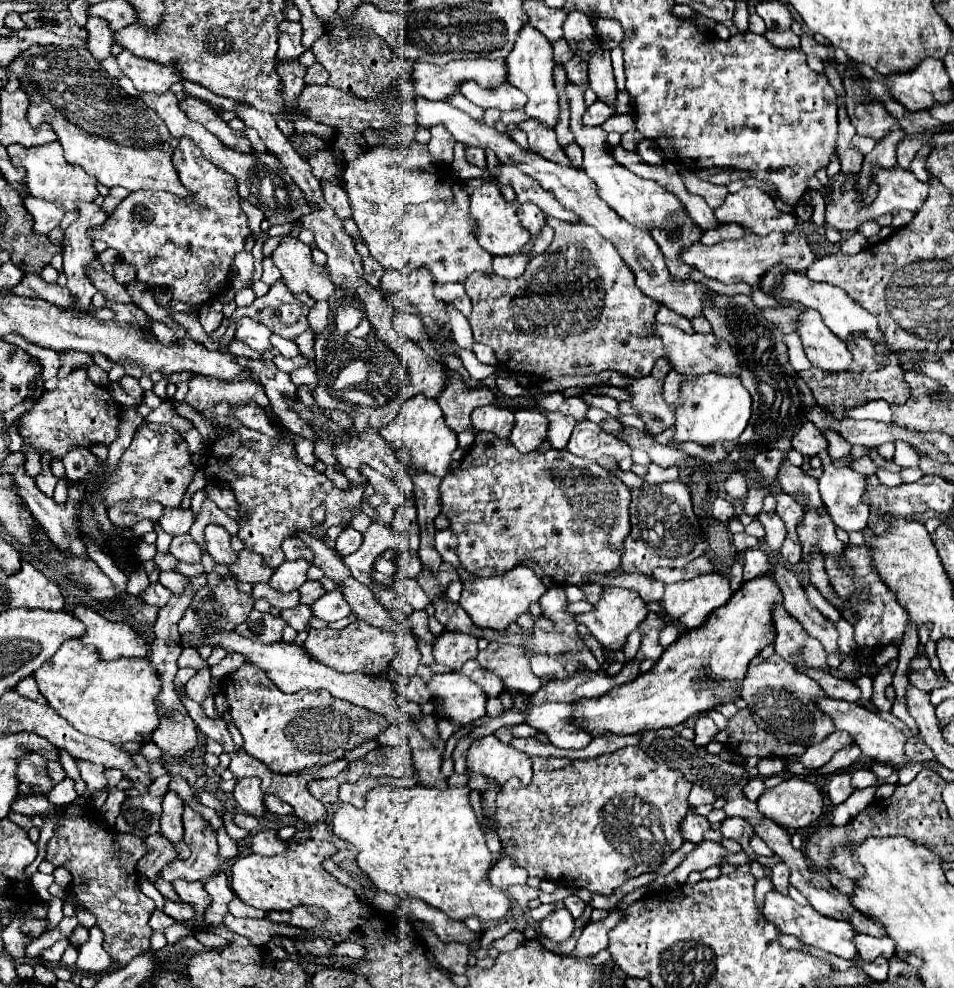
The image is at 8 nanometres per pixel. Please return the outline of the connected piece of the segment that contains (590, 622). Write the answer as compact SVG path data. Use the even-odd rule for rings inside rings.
M607 586L591 612L577 614L575 622L585 624L601 646L625 640L649 614L647 604L635 590Z

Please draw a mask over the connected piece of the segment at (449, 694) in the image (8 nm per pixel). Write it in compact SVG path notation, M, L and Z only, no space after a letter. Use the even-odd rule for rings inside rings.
M461 672L433 674L427 688L443 710L443 718L457 726L467 726L485 716L485 692Z

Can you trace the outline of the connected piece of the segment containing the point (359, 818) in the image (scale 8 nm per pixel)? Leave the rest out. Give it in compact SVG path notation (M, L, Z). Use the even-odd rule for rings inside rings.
M377 786L367 794L367 802L361 810L351 804L339 806L333 818L333 832L359 850L357 864L379 890L397 896L407 894L411 898L419 898L425 904L445 912L453 920L463 922L469 916L477 916L479 920L499 920L509 912L511 902L503 890L493 888L487 880L487 872L491 868L491 852L471 808L469 794L471 790L467 786L445 790L425 786L415 786L411 790Z

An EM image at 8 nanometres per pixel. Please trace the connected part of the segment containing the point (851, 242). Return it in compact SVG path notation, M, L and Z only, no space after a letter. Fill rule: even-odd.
M855 232L854 235L843 241L845 242L841 245L841 251L847 255L857 254L868 245L867 239L859 232Z

